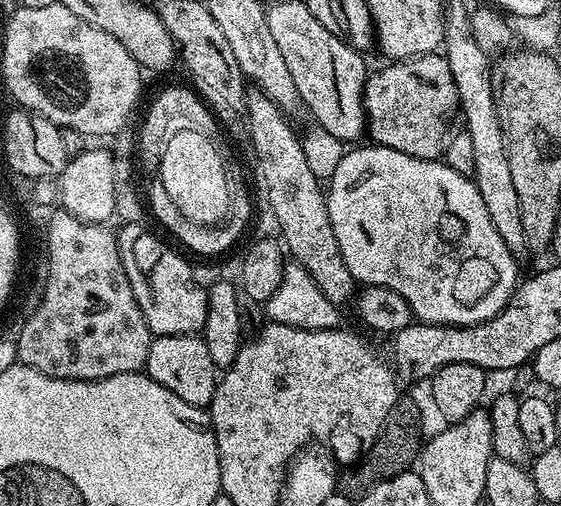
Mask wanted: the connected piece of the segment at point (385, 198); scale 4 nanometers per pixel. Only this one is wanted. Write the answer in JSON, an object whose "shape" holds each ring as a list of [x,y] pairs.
{"shape":[[[375,144],[357,145],[357,150],[349,149],[342,156],[342,164],[330,176],[332,187],[327,187],[326,201],[330,212],[330,224],[334,228],[334,236],[338,236],[338,248],[342,252],[342,260],[346,268],[350,268],[353,279],[364,286],[385,286],[406,300],[413,315],[419,321],[432,322],[435,326],[473,326],[479,322],[489,322],[499,314],[515,294],[518,285],[516,278],[516,258],[513,247],[508,246],[498,236],[498,228],[494,228],[494,220],[490,220],[490,212],[486,212],[486,204],[478,192],[475,181],[469,175],[454,172],[442,160],[415,158],[406,152],[398,152],[394,148],[386,148]]]}

